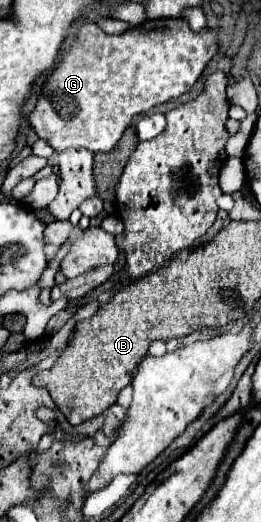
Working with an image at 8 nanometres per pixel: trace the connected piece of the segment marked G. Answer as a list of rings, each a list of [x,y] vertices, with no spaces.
[[[175,18],[175,28],[139,26],[123,34],[105,34],[89,22],[81,26],[77,42],[45,82],[29,122],[55,152],[69,148],[111,152],[133,116],[189,92],[215,52],[217,34],[193,32],[183,18]]]

